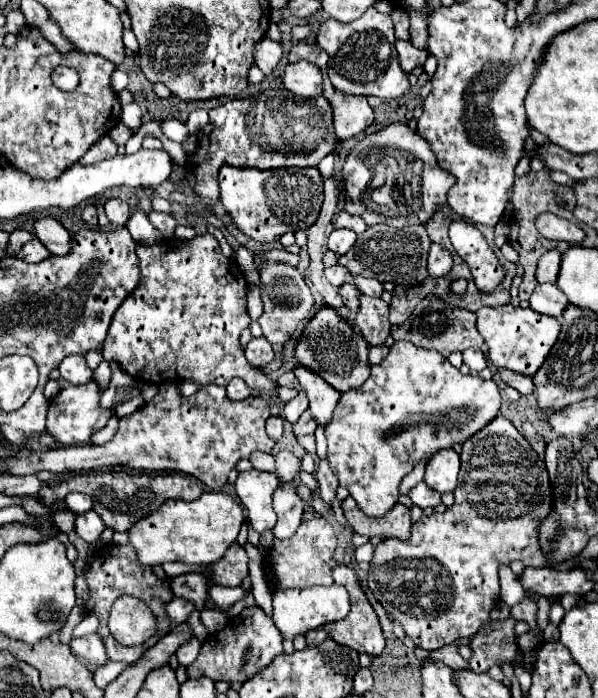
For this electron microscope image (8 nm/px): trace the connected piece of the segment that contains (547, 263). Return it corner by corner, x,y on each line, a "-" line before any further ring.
557,250
545,252
539,258
539,264
537,264
537,282
539,284
555,282
557,280
557,272
559,272
559,264
561,264
561,254

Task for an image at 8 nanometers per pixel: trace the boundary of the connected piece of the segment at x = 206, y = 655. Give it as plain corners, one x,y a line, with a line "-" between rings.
261,606
245,608
237,618
231,618
227,626
213,634
213,640
207,640
197,656
197,660
187,666
189,678
211,678
213,682
225,680
225,682
245,682
253,678
257,672
261,672
265,666
273,662
275,656
283,652
281,648
281,634

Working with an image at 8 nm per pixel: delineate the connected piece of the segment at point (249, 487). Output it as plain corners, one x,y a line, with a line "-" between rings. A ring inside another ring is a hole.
249,470
237,476
235,492
247,510
247,524
257,532
271,530
277,522
275,510
271,506
271,496
277,486
277,476
269,472

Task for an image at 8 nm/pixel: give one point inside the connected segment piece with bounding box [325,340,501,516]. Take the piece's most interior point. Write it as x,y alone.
414,403

